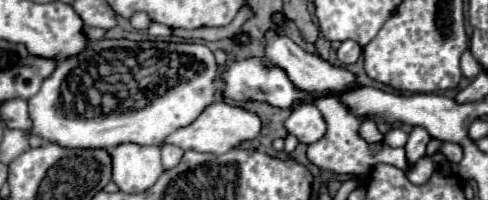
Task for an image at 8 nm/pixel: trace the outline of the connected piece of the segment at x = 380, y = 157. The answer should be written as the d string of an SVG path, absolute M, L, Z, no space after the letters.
M322 96L322 98L316 98L314 100L314 106L318 106L318 110L324 114L326 122L328 122L328 134L320 140L320 142L314 142L314 144L308 144L308 150L306 150L306 156L312 164L316 164L318 168L322 170L330 170L330 172L336 172L336 174L354 174L354 176L366 176L368 170L376 164L376 162L384 162L384 164L392 164L396 168L400 168L406 178L414 184L424 184L430 176L432 176L432 170L434 170L434 162L430 156L424 156L420 158L412 168L408 166L408 160L406 160L406 150L404 148L388 148L384 144L368 144L366 140L360 138L358 134L358 128L360 128L360 122L356 116L352 116L346 108L342 108L342 104L334 98L334 96Z

